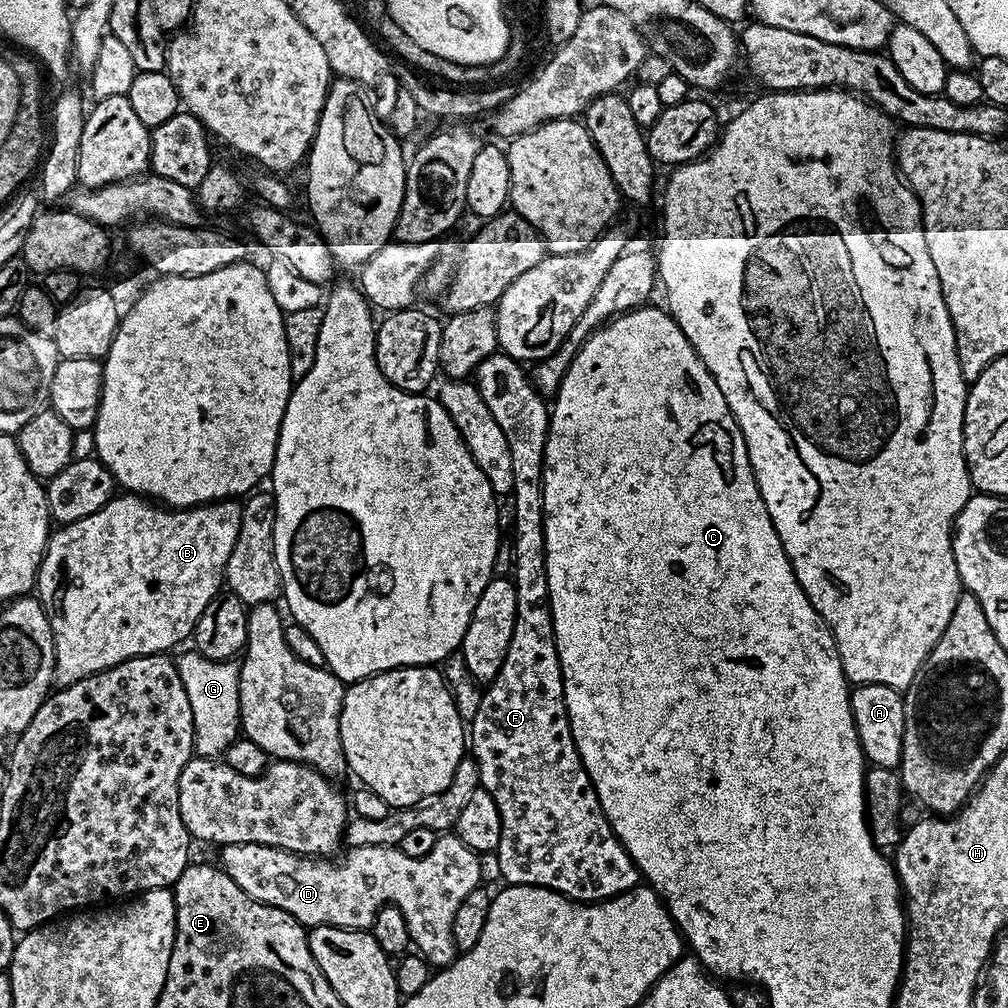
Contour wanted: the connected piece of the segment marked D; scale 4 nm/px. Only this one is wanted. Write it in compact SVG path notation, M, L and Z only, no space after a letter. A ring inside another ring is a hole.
M454 834L437 835L434 842L434 850L430 850L430 854L426 854L422 858L410 858L410 854L402 854L402 850L398 846L391 848L383 848L383 846L362 846L361 848L348 848L343 853L344 860L336 860L340 858L317 858L315 856L300 856L296 852L287 852L281 848L274 846L266 846L265 844L225 844L219 849L220 860L224 872L230 877L243 892L250 894L252 900L257 900L263 904L274 906L278 910L282 910L286 914L294 917L299 924L307 926L309 929L317 928L319 924L329 924L335 928L354 928L357 930L371 929L374 918L378 914L380 908L384 908L387 904L393 904L398 910L402 910L402 918L406 918L406 926L409 928L409 938L414 945L415 951L428 961L433 969L439 970L447 968L453 960L456 959L458 953L454 946L454 913L458 911L458 906L462 906L462 898L466 898L466 894L470 894L470 890L481 887L480 880L480 860L481 857L474 851L470 850L470 846L463 844L461 840Z

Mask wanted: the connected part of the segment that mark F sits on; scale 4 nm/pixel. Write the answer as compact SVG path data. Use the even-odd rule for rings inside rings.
M493 354L486 357L476 368L474 383L476 389L482 394L490 414L494 414L494 422L502 426L502 434L506 434L506 443L510 446L510 459L514 469L514 486L510 493L512 500L512 528L516 531L516 537L512 540L512 573L510 579L516 587L516 617L514 618L514 634L510 638L510 646L506 650L506 658L502 662L502 670L487 685L482 706L478 706L478 714L470 721L470 756L476 761L478 774L480 775L480 787L485 788L494 798L494 806L498 806L498 814L502 818L502 834L494 853L496 864L504 875L503 883L511 886L513 884L533 884L539 888L549 888L569 896L571 900L581 902L595 902L598 900L609 900L620 896L623 892L630 892L641 883L642 877L636 868L636 864L630 858L630 854L622 846L622 842L614 834L602 806L598 802L598 794L586 774L586 766L578 754L578 746L574 742L574 734L570 730L568 711L564 701L564 675L560 669L560 659L556 649L554 638L554 622L552 621L552 607L548 597L548 579L546 578L546 550L544 549L544 455L546 454L546 438L548 437L548 418L550 415L549 405L545 397L538 391L535 383L530 382L530 376L524 373L525 365L519 360L510 358L503 354Z

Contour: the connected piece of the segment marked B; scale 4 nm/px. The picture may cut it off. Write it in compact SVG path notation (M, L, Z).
M116 494L106 502L106 506L102 506L102 510L94 510L94 514L86 514L86 518L78 518L78 522L70 522L57 527L49 535L48 549L45 550L40 563L35 586L38 599L44 605L44 612L52 627L52 635L56 638L55 683L60 688L65 688L96 672L105 672L108 668L118 666L130 658L167 653L172 650L168 648L182 643L187 636L189 639L196 631L196 623L202 610L206 610L206 606L210 606L210 602L216 597L217 592L221 591L222 585L225 583L224 571L228 565L230 550L234 550L234 542L238 538L238 530L241 526L242 507L232 498L213 500L210 504L199 504L196 508L171 509L143 496Z

